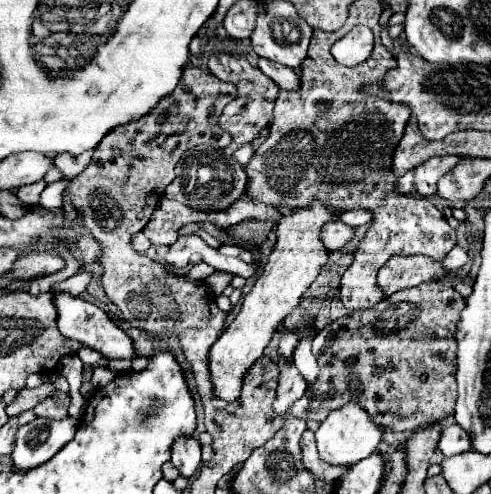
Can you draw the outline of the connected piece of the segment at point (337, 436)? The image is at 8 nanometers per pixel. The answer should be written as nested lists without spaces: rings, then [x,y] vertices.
[[[350,402],[340,410],[334,410],[316,430],[316,444],[318,444],[320,458],[336,466],[352,466],[368,458],[372,452],[376,452],[376,446],[380,444],[380,440],[382,440],[380,426],[370,422],[368,414],[364,414],[362,406],[356,406],[356,402]]]

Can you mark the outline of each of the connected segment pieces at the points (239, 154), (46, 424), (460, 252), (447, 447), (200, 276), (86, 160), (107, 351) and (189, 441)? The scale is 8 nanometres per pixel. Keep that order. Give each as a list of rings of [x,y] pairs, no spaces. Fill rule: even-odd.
[[[248,143],[246,145],[243,145],[237,151],[235,151],[233,157],[240,165],[245,167],[252,158],[253,154],[254,154],[254,149],[252,147],[252,143]]]
[[[34,418],[30,424],[24,424],[16,432],[12,462],[18,470],[32,470],[44,462],[48,462],[58,450],[62,450],[78,428],[74,418],[50,420],[50,418]]]
[[[454,246],[450,252],[448,252],[448,258],[442,260],[444,266],[452,272],[452,270],[458,270],[458,266],[466,266],[468,262],[468,252],[462,248],[462,246]]]
[[[448,424],[448,426],[444,426],[444,430],[442,430],[438,448],[440,448],[440,452],[442,452],[444,456],[462,454],[462,452],[470,450],[470,446],[468,446],[468,434],[464,434],[464,430],[462,430],[460,426]]]
[[[198,262],[198,264],[194,264],[188,272],[186,272],[186,278],[188,280],[196,280],[196,282],[204,282],[210,274],[214,274],[216,270],[210,266],[210,264],[206,264],[206,262]]]
[[[94,150],[84,152],[84,154],[78,154],[78,156],[58,154],[58,156],[54,158],[54,166],[64,174],[64,176],[62,176],[64,180],[72,180],[72,178],[76,178],[76,176],[90,164],[92,154],[94,154]]]
[[[54,290],[52,300],[54,300],[56,312],[58,312],[58,318],[56,318],[58,328],[66,338],[76,340],[76,342],[80,342],[80,344],[84,344],[92,350],[98,350],[106,358],[134,358],[136,352],[134,352],[134,346],[132,346],[132,340],[98,306],[94,306],[94,304],[82,300],[82,298],[70,296],[66,292],[60,292],[60,290]],[[108,324],[112,324],[112,326],[108,326]]]
[[[180,438],[172,448],[170,462],[176,466],[180,476],[192,478],[200,468],[200,442],[196,438]]]

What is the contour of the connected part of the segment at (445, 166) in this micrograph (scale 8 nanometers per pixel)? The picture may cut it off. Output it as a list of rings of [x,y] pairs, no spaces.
[[[440,156],[440,158],[432,158],[432,160],[416,166],[416,176],[414,176],[416,192],[420,196],[434,196],[438,180],[446,172],[454,170],[454,166],[458,166],[462,160],[464,160],[462,156]]]

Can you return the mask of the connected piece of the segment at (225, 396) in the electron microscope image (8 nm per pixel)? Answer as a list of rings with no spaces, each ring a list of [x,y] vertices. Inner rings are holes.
[[[316,200],[280,218],[280,224],[276,228],[278,242],[268,256],[262,276],[256,278],[252,290],[244,298],[242,308],[238,316],[232,320],[232,324],[228,326],[228,330],[224,330],[222,336],[210,348],[208,368],[210,368],[210,378],[212,378],[216,398],[234,402],[240,396],[244,376],[254,366],[254,362],[264,354],[264,348],[268,346],[272,334],[278,330],[280,322],[284,322],[284,318],[298,306],[302,294],[308,290],[308,286],[316,280],[320,270],[326,266],[330,252],[322,244],[320,232],[324,224],[334,220],[338,220],[338,216],[332,214],[332,210],[328,210],[326,204]]]

